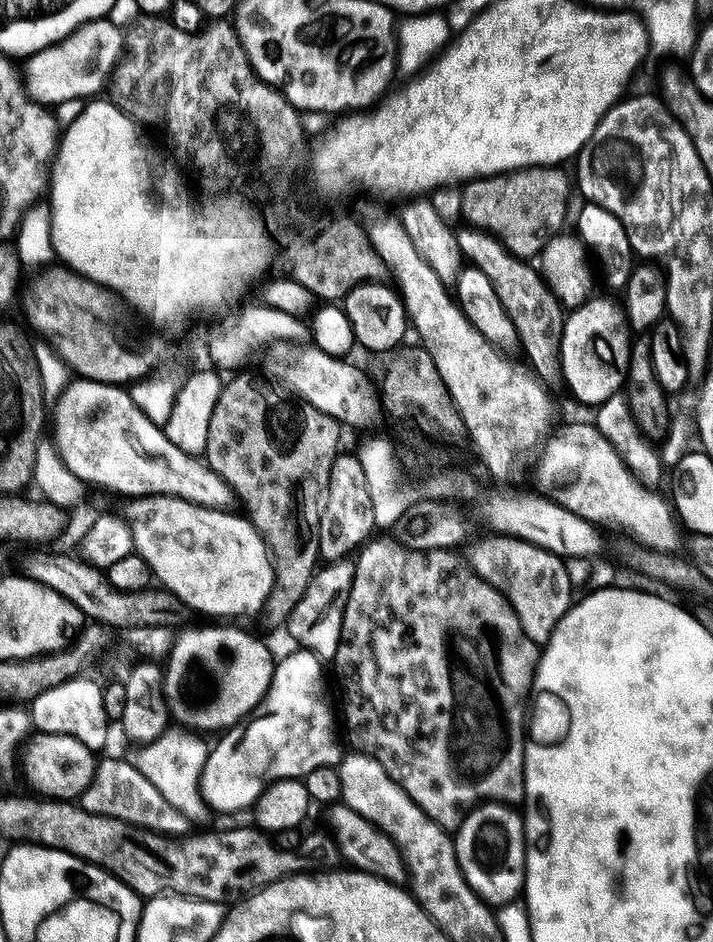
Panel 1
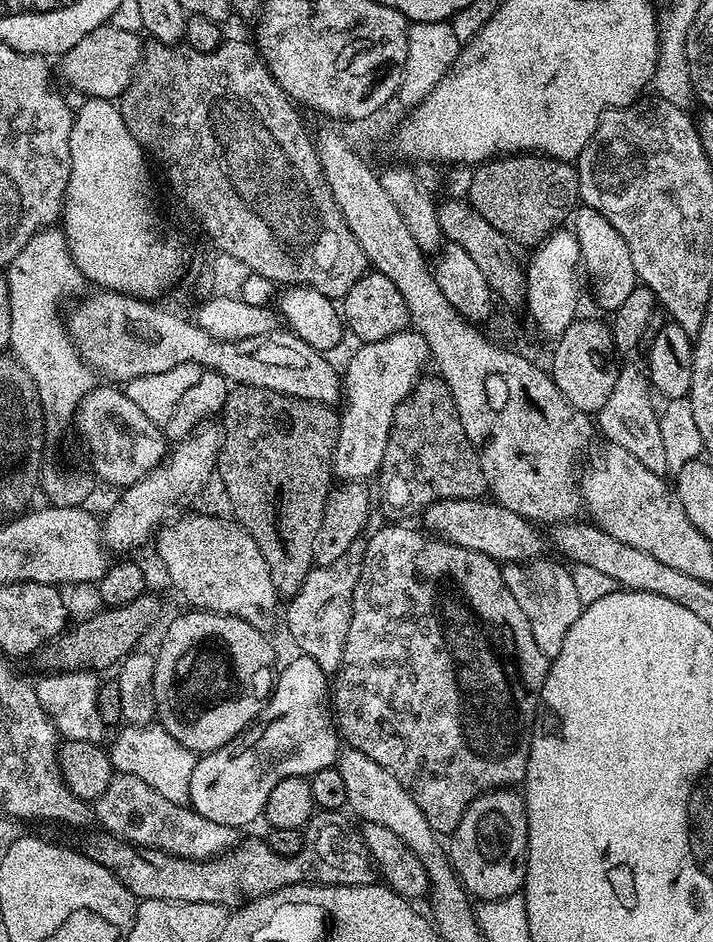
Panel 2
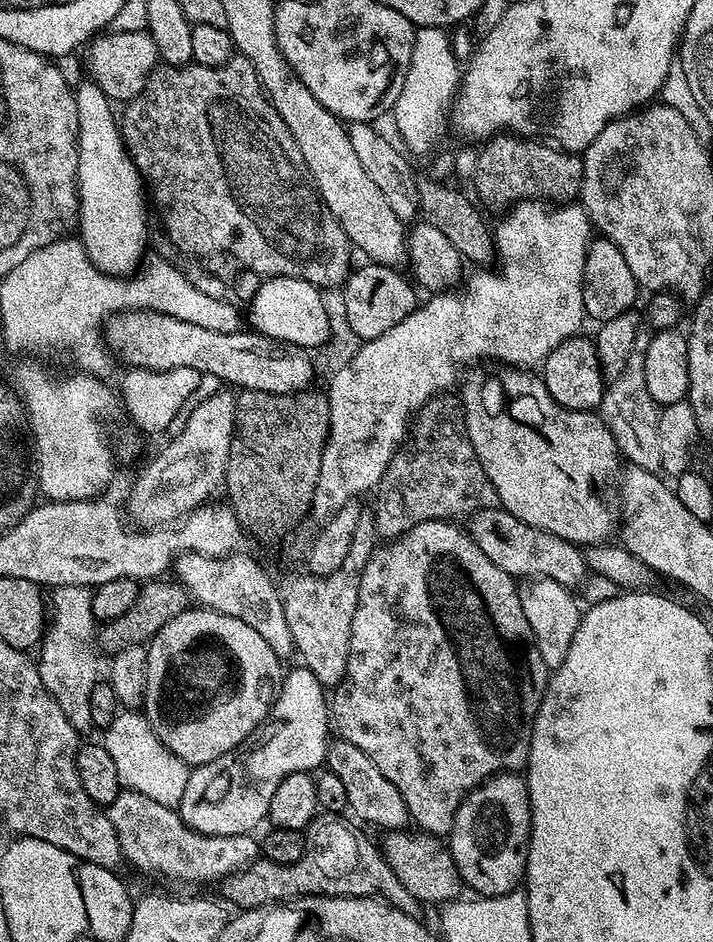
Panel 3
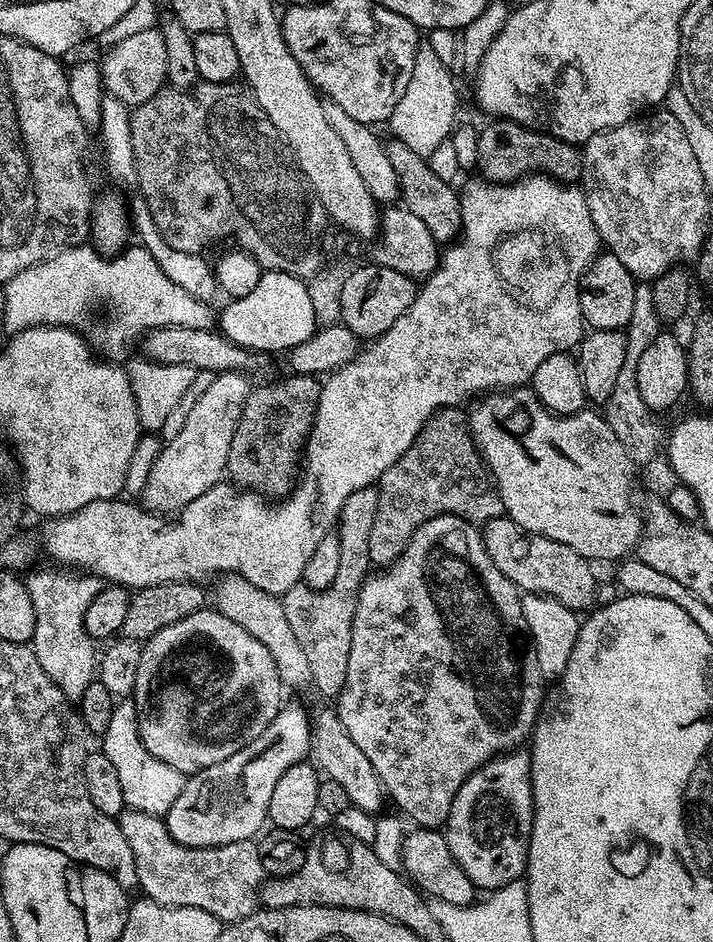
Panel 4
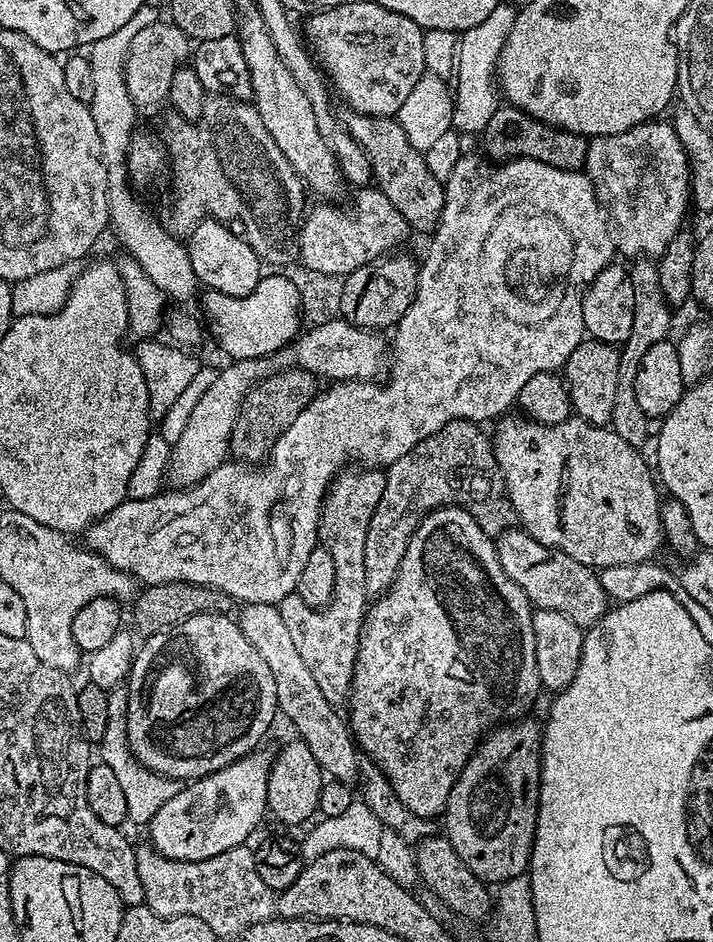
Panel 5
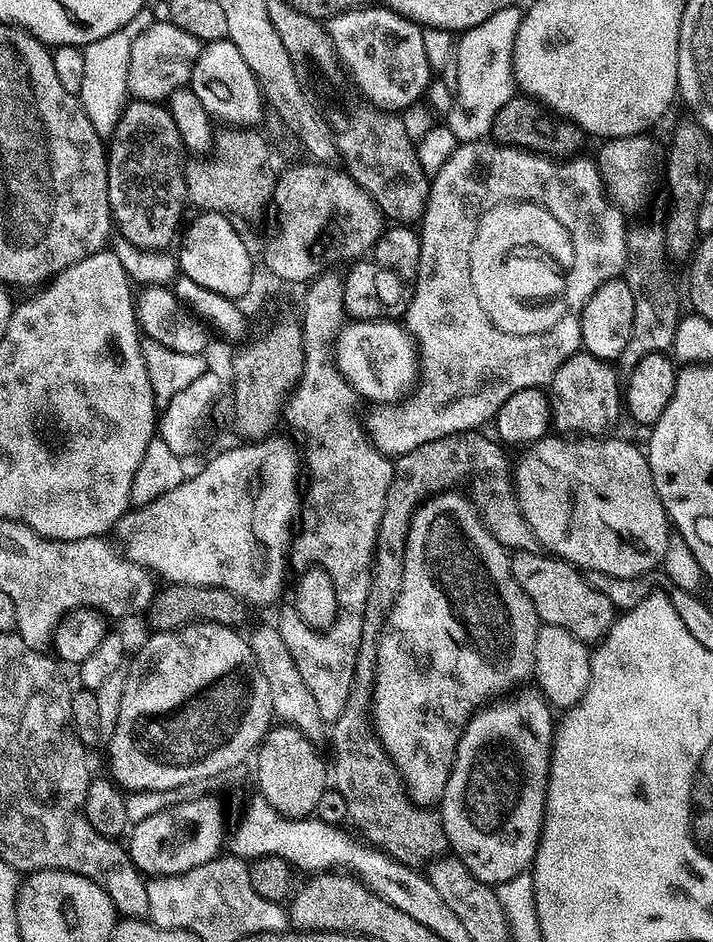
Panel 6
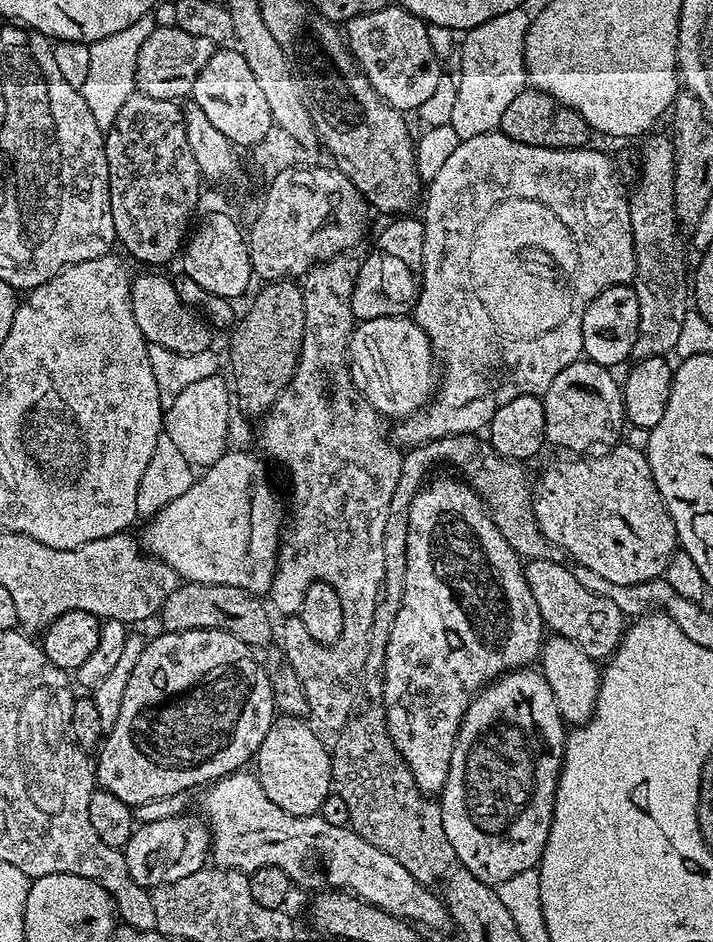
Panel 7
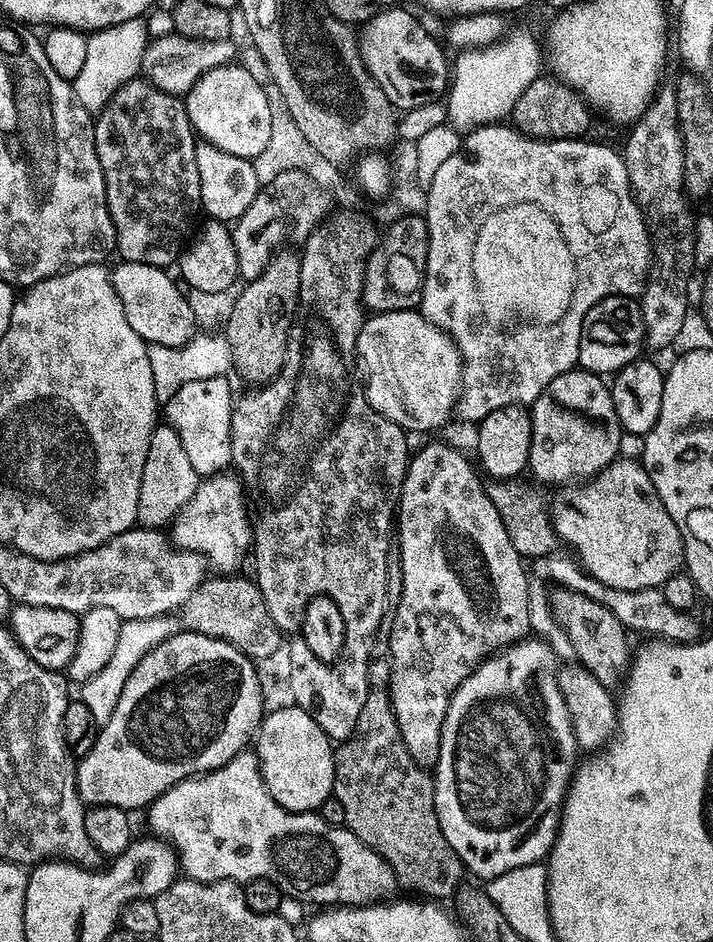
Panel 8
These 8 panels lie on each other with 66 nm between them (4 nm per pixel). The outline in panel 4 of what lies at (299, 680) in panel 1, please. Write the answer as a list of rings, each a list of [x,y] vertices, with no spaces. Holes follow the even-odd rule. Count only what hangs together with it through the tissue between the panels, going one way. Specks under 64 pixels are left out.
[[[285,703],[280,713],[238,754],[230,754],[230,758],[222,758],[222,762],[214,762],[214,766],[206,766],[206,770],[193,772],[182,786],[182,794],[174,798],[174,806],[166,814],[168,833],[182,838],[187,848],[209,848],[210,846],[226,846],[230,842],[252,840],[261,835],[268,820],[270,798],[274,794],[274,786],[278,786],[278,778],[290,770],[290,766],[301,763],[309,755],[312,746],[312,726],[309,713],[303,712],[296,704]]]

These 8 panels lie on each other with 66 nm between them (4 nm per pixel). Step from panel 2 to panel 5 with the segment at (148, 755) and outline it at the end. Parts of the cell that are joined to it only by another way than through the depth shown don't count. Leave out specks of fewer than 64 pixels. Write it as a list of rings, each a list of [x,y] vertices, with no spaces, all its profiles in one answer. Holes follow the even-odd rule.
[[[127,687],[111,689],[108,692],[108,705],[110,706],[110,715],[106,721],[106,734],[102,734],[98,745],[98,756],[106,766],[110,766],[110,770],[114,770],[118,783],[122,786],[126,798],[128,820],[147,822],[152,819],[154,814],[158,814],[158,810],[162,810],[162,806],[166,806],[166,802],[170,802],[170,798],[174,798],[174,794],[180,792],[181,785],[168,776],[159,776],[157,772],[142,767],[128,748],[128,735],[126,734]]]

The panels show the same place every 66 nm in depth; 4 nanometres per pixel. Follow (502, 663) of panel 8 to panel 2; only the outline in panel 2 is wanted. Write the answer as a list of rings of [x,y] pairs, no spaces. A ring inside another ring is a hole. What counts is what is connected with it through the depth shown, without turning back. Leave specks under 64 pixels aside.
[[[497,790],[484,792],[462,814],[456,831],[451,833],[452,845],[447,845],[448,859],[460,881],[477,901],[501,900],[515,896],[524,887],[528,869],[528,810],[524,806],[524,797],[516,790]]]

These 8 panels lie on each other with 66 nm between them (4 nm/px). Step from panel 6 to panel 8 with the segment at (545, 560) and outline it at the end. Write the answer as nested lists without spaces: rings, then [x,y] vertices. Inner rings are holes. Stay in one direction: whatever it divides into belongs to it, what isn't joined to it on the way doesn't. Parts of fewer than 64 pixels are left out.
[[[563,586],[553,587],[553,592],[546,596],[546,603],[553,620],[560,626],[563,639],[568,639],[570,647],[576,651],[575,659],[602,686],[615,689],[625,677],[630,666],[630,648],[628,652],[628,636],[624,624],[602,602],[594,602],[594,598],[586,598],[586,594],[578,594],[578,590],[570,590]]]

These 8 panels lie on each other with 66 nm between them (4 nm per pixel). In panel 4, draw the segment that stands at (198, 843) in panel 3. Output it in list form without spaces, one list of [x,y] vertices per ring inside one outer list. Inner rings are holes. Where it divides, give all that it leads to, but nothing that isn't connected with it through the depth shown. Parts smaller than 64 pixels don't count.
[[[125,807],[118,817],[122,834],[130,842],[130,854],[134,854],[134,866],[138,866],[138,888],[147,899],[171,908],[201,908],[206,914],[214,914],[221,922],[243,920],[258,908],[258,889],[265,880],[262,861],[252,840],[230,842],[226,846],[187,848],[177,837],[168,833],[167,823],[159,816],[151,816]]]

